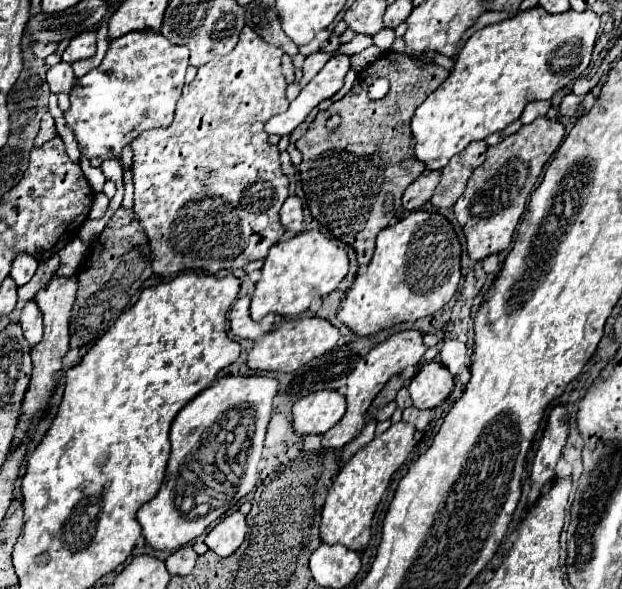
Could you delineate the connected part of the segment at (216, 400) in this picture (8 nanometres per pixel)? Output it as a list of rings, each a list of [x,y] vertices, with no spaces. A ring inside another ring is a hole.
[[[227,375],[215,381],[209,389],[191,399],[175,417],[171,425],[171,457],[165,471],[163,485],[155,499],[147,501],[137,511],[137,521],[143,529],[145,541],[153,549],[175,551],[195,537],[199,537],[211,523],[235,507],[247,493],[255,489],[257,465],[263,453],[265,429],[271,419],[273,399],[277,395],[277,381],[265,375]]]

